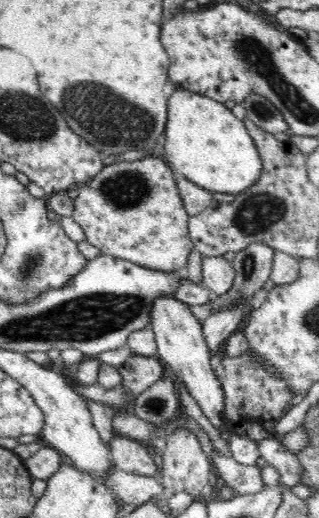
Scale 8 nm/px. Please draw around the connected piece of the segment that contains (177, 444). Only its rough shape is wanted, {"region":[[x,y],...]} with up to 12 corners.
{"region":[[174,428],[162,448],[160,485],[209,499],[212,463],[197,437]]}

